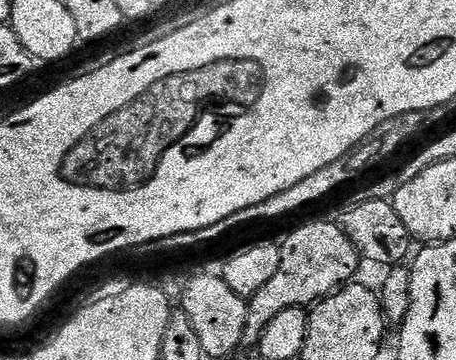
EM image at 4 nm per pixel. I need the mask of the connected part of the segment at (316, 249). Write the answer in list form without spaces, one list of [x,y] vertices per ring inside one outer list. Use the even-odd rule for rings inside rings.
[[[337,222],[306,223],[296,228],[286,240],[281,240],[280,246],[280,269],[276,269],[276,274],[265,283],[264,289],[260,289],[260,293],[246,304],[243,344],[257,344],[264,329],[268,329],[268,321],[273,321],[276,313],[284,313],[284,309],[293,307],[309,308],[357,276],[354,274],[360,264],[358,250]]]

